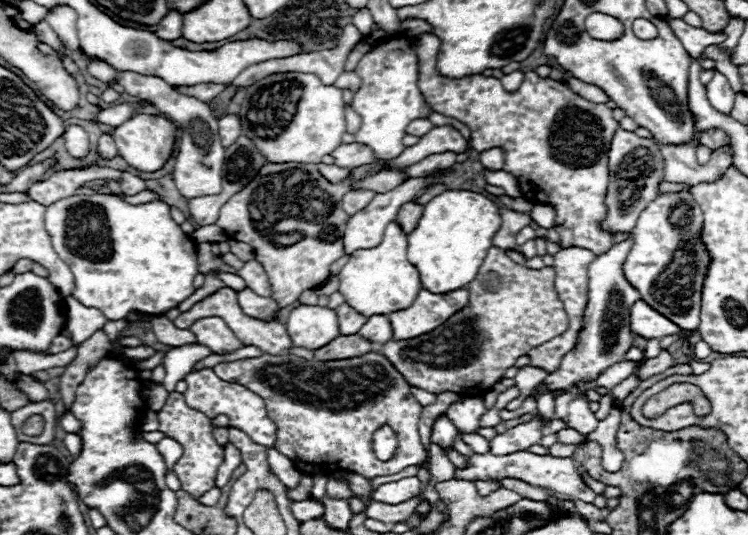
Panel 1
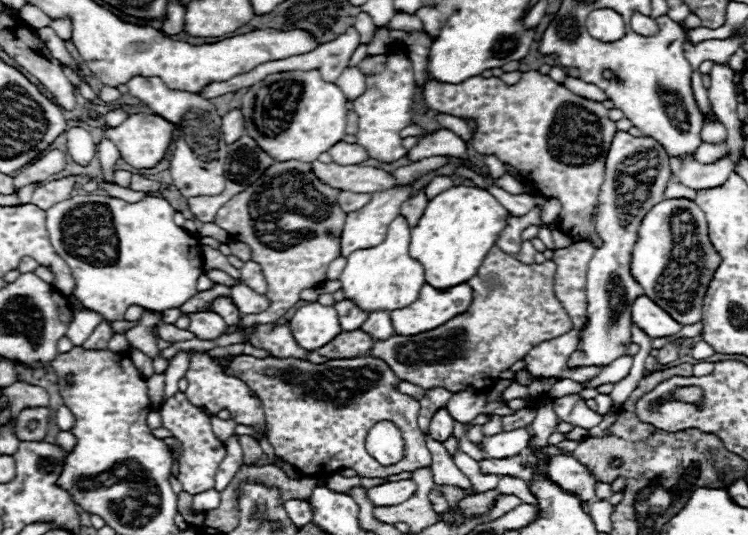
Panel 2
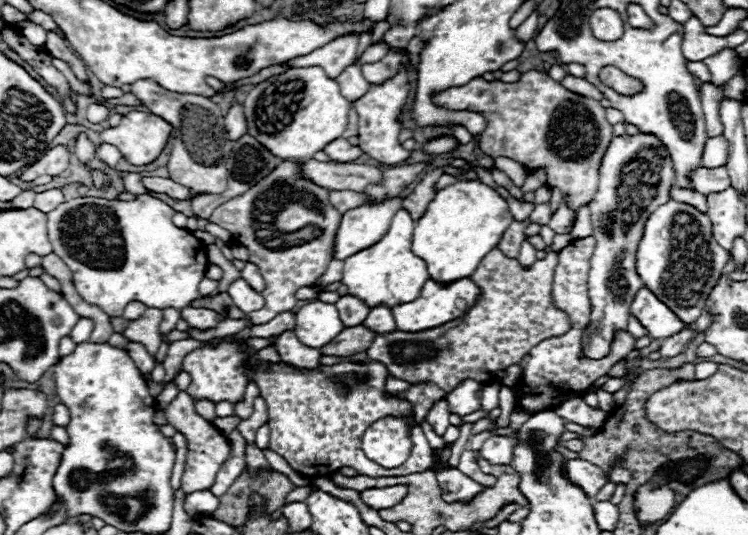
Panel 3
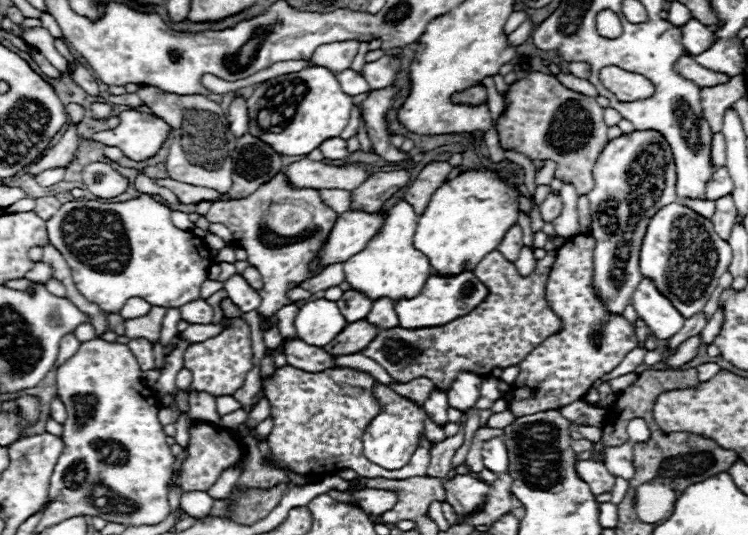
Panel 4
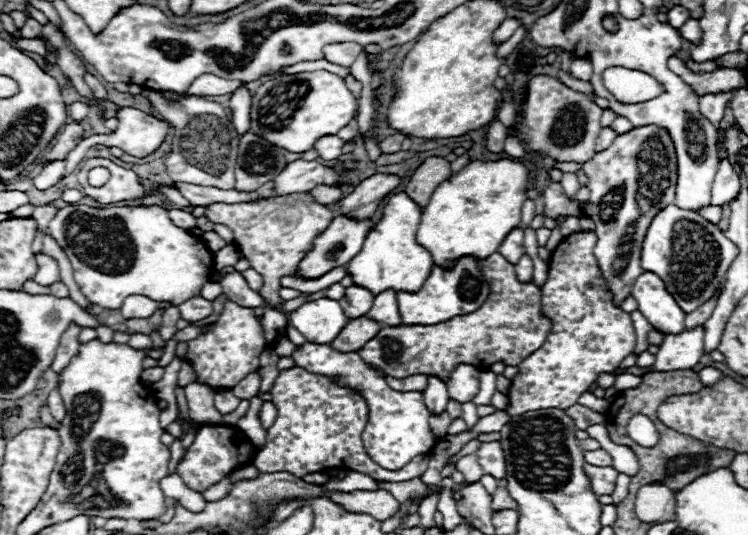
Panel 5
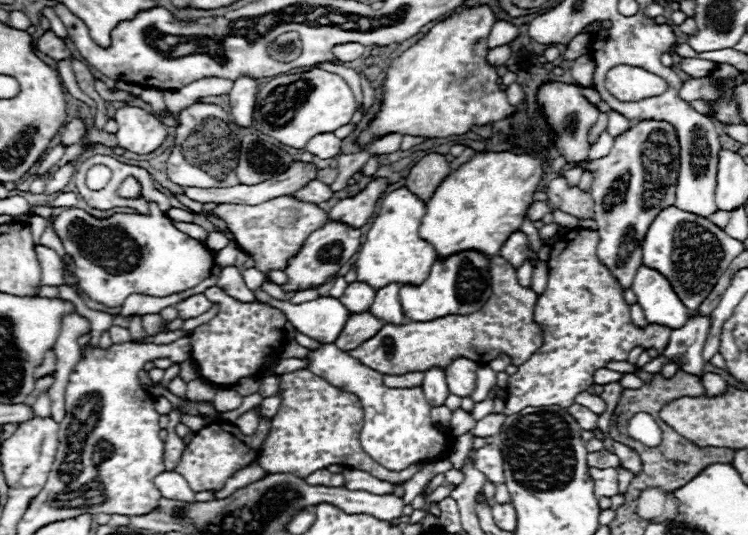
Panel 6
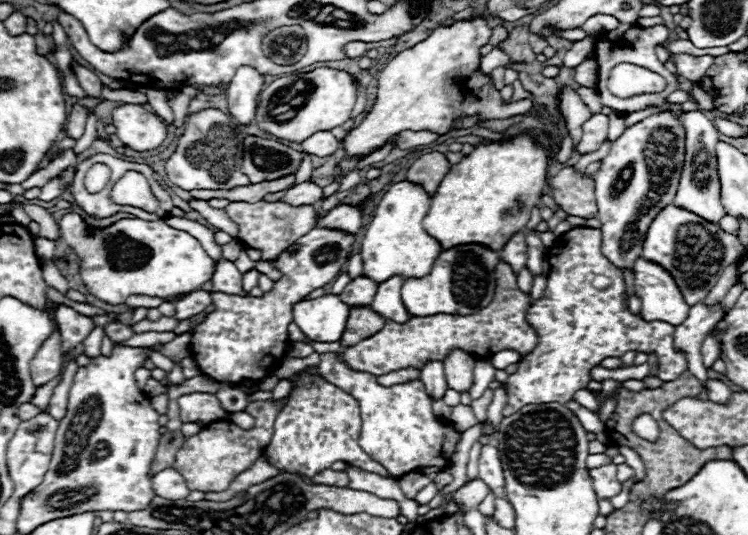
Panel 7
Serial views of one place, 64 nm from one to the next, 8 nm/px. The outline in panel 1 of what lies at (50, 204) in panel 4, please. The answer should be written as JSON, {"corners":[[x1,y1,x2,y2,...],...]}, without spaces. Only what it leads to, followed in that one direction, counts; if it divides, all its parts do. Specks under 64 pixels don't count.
{"corners":[[94,166,86,170,66,170,66,172,54,172,50,178,36,182,28,192,30,198,42,206,50,206,56,200,62,200,66,196,72,196,78,186,90,180,120,180,122,172,106,166]]}

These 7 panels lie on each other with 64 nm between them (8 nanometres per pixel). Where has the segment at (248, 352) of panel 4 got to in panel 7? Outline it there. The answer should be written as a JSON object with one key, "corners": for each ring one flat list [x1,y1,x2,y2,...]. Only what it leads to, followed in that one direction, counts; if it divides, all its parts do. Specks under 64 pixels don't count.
{"corners":[[314,228,308,234,304,234,304,238,296,240,284,254,280,254,276,260,270,262,276,270,282,272,282,278,276,280,274,288,270,292,264,292,264,296,256,298,256,296,234,296,234,294,220,294,220,292,212,294,214,312,210,312,208,318,196,326,196,330,192,334,192,342,190,342,190,356,198,364,200,372,208,374,216,382,242,382,242,380,258,382,264,376,268,376,272,368,268,368,264,364,264,360,270,356,270,358,274,358,276,364,280,362,282,354,280,356,274,356,274,354,284,352,284,348,288,344,288,326,292,324,292,306,298,304,300,300,304,300,316,288,322,288,328,282,332,282,344,270,344,266,350,258,352,244,354,244,352,234,346,234,342,230]]}

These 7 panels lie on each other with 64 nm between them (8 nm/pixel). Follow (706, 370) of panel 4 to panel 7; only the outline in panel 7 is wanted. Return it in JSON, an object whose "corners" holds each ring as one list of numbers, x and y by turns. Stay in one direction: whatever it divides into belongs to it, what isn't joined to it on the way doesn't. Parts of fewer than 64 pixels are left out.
{"corners":[[708,380,708,400,718,402,718,404,726,404,730,400,730,396,732,396,732,392,724,382]]}

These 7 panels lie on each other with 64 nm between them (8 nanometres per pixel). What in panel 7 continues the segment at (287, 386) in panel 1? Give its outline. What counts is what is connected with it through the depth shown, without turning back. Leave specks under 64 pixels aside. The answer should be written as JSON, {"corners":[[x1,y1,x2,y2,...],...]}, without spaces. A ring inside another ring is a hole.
{"corners":[[304,374,300,386,290,394,288,406,280,410,274,422,272,442,264,448,264,452,274,466,306,476,316,476,338,460,344,460,350,466,362,468,366,472,388,476,386,470,358,446,360,426,360,406,356,398,322,380,320,376],[312,380,314,384,310,384]]}

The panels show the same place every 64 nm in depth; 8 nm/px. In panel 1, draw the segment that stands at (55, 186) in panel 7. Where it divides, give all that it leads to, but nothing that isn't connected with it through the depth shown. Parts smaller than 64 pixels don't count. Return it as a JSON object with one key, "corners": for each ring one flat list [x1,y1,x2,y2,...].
{"corners":[[136,114,124,124,120,124,114,132,112,138,116,142,118,154,136,170,142,172,154,172,164,166,164,162,170,158,174,140,176,140,176,126,164,118,164,116,148,116,148,114]]}

